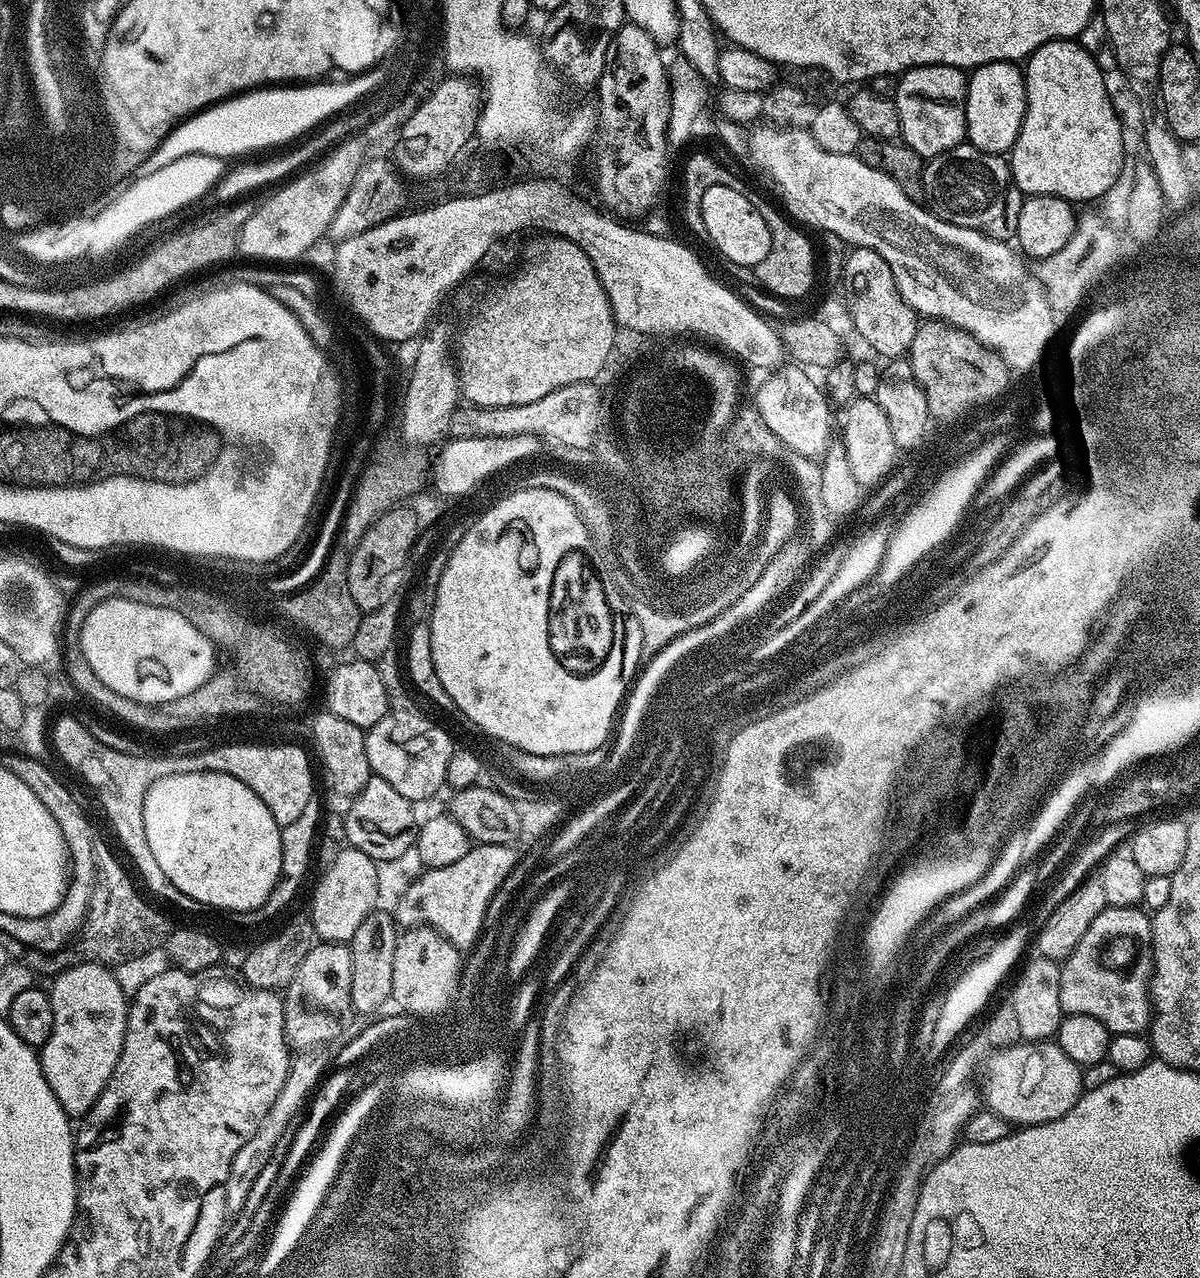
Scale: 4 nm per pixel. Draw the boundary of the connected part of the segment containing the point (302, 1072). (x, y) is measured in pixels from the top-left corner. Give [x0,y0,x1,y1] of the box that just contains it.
[223,1044,327,1214]

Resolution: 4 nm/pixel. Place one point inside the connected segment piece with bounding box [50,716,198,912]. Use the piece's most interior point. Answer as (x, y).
(121, 779)

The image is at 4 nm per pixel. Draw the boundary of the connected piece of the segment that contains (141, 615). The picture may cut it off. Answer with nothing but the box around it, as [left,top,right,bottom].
[80,597,218,703]

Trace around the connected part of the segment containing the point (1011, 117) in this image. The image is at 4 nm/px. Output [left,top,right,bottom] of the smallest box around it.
[964,60,1028,156]

